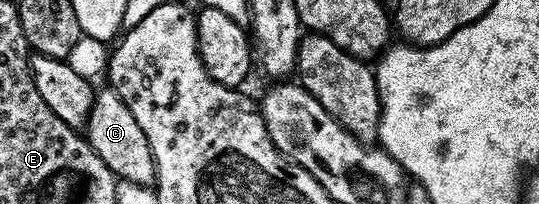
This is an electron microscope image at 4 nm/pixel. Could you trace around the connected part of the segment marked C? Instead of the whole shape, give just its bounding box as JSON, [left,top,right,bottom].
[86,86,156,186]

